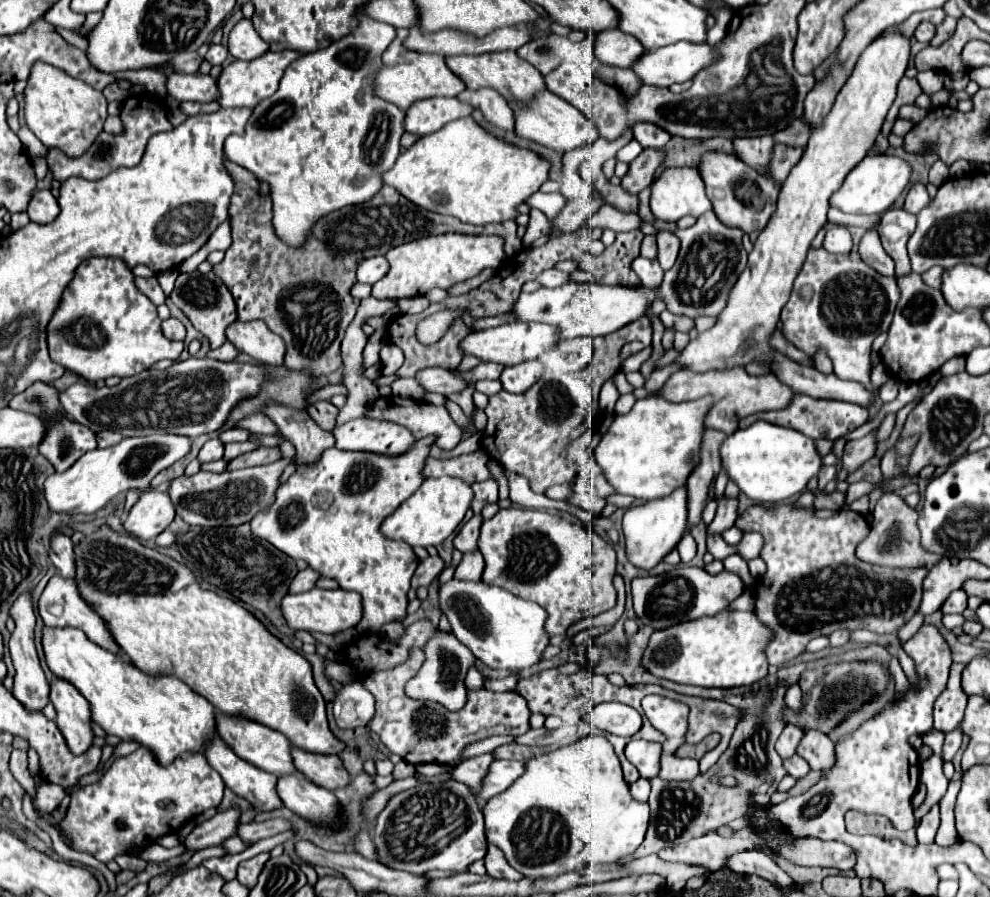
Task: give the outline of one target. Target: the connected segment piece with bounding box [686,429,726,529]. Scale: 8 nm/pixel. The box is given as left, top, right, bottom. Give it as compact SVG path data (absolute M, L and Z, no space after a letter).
M706 431L704 433L704 443L700 451L700 463L696 465L694 473L688 479L688 519L686 519L686 529L696 527L702 521L702 509L704 505L714 499L714 479L716 473L722 469L718 461L718 445L726 435L722 431Z

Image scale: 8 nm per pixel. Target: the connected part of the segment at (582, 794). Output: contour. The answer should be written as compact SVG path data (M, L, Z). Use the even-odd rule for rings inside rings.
M588 735L578 743L530 759L526 763L526 773L518 781L514 781L504 793L488 799L484 819L488 843L500 847L506 861L524 877L544 879L558 877L586 865L616 863L632 855L644 841L650 813L648 803L636 801L630 795L628 783L622 777L620 761L610 743L600 735Z

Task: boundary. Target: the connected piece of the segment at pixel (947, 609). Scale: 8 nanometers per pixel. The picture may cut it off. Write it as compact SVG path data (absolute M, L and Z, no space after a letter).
M958 589L946 599L946 603L942 605L942 611L944 613L962 613L966 609L966 599L968 599L968 595L962 589Z

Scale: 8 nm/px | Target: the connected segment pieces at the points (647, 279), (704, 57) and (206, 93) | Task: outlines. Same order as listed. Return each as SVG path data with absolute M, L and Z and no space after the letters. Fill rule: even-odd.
M638 257L638 259L634 259L632 269L634 269L636 275L640 277L640 281L642 281L644 285L648 285L648 287L654 287L654 285L658 287L660 281L662 281L662 275L664 275L664 271L662 271L662 267L658 265L656 259L650 261L650 259Z
M680 41L648 51L632 69L646 85L670 87L672 83L690 81L694 73L706 69L710 61L718 61L718 53L714 53L712 45L690 45L688 41Z
M172 73L168 77L166 87L168 87L168 93L178 101L210 103L210 101L218 101L220 97L216 79L202 73L194 73L194 75Z

